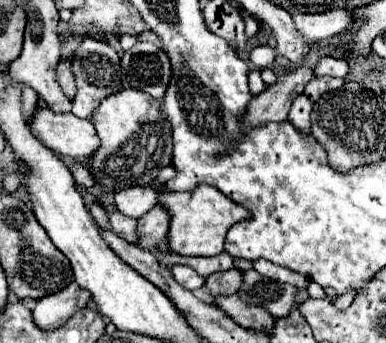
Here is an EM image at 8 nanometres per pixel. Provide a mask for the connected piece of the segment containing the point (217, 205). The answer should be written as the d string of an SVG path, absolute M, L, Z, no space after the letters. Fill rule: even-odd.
M200 184L194 192L160 192L158 206L170 214L168 248L180 256L216 256L224 250L224 236L232 224L244 220L248 212L226 198L218 188Z

